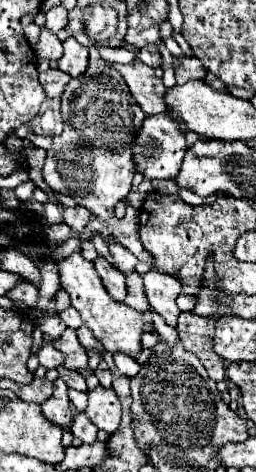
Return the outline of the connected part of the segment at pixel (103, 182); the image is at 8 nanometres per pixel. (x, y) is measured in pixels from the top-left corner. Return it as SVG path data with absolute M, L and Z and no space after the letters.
M95 46L89 48L89 66L85 76L71 78L65 86L65 92L61 94L61 114L65 128L61 136L53 138L53 146L47 150L43 166L45 182L51 190L71 196L79 206L85 206L95 214L95 220L91 220L81 232L83 240L89 240L91 234L101 234L103 238L113 234L127 250L139 250L141 262L153 264L153 256L141 248L137 236L137 214L125 216L123 220L113 214L113 206L119 200L125 200L131 190L135 174L133 140L137 140L145 114L133 100L125 80L99 56Z

